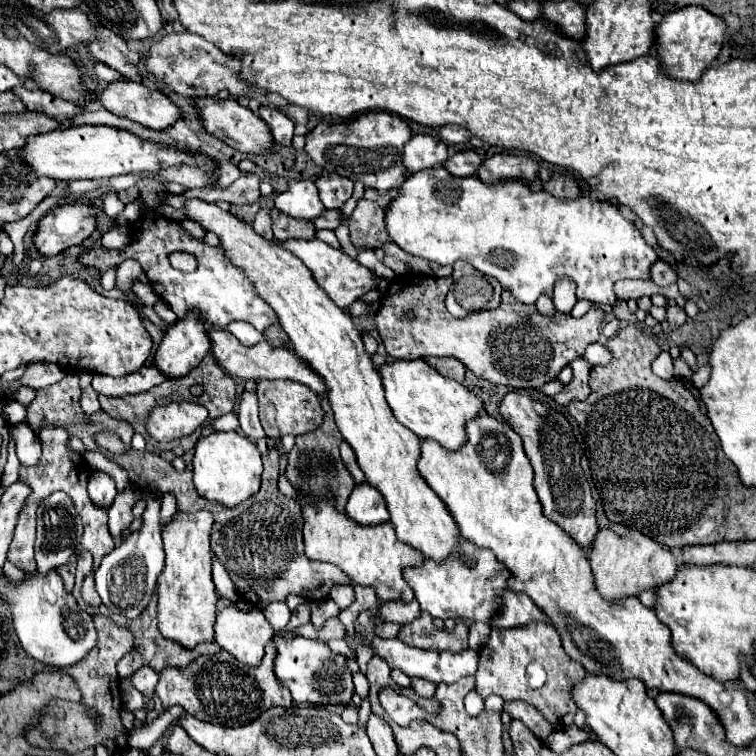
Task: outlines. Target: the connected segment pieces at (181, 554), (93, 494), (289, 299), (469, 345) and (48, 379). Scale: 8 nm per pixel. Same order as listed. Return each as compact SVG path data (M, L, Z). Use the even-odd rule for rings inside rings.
M200 510L194 514L176 512L170 522L162 528L164 540L164 570L158 576L158 628L160 634L178 640L184 648L192 650L200 642L214 640L214 620L216 620L216 602L218 596L214 592L212 582L212 560L214 554L210 550L210 528L212 514L208 510Z
M94 472L88 482L88 494L96 506L110 506L112 498L116 496L114 480L104 472Z
M196 198L186 202L186 212L190 220L202 224L208 232L214 232L220 238L230 262L252 278L260 298L278 314L294 352L300 354L300 358L320 378L324 378L328 388L326 398L334 410L336 426L342 438L356 452L366 482L384 496L398 540L416 548L434 562L446 562L456 546L460 546L458 524L440 496L422 482L416 470L420 440L392 418L392 410L388 410L388 404L384 402L384 390L380 390L380 376L364 350L360 330L354 326L352 318L330 302L328 294L316 286L300 258L284 250L280 244L258 236L252 224L220 210L216 204Z
M404 274L404 276L396 276L390 282L386 294L382 296L380 310L376 314L376 326L384 342L384 348L392 358L416 360L416 358L430 358L430 356L452 356L460 360L468 370L472 370L478 378L484 378L492 384L532 390L550 380L556 380L556 376L560 374L564 366L568 366L576 358L582 358L586 346L592 342L598 342L600 338L600 328L604 322L602 310L588 310L582 318L574 318L558 310L554 316L544 316L536 310L534 304L524 304L516 300L508 290L504 290L502 302L496 310L482 310L482 312L472 312L466 318L454 318L444 306L444 298L448 290L450 290L450 276L434 278L434 276L420 276L420 274L418 276ZM404 312L412 312L416 320L410 324L408 322L404 324L400 320Z
M36 362L36 364L28 364L24 376L20 378L20 384L30 386L30 388L42 388L42 386L62 380L64 376L66 376L66 372L60 366Z

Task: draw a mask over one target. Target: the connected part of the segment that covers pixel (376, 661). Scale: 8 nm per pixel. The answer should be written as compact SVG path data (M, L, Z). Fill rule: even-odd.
M374 656L368 664L368 680L370 680L370 702L372 702L372 712L378 714L380 718L384 718L384 708L378 702L378 690L380 686L392 686L395 691L408 697L409 693L414 692L411 688L400 688L394 684L394 680L390 678L390 668L386 662L382 662L382 658Z

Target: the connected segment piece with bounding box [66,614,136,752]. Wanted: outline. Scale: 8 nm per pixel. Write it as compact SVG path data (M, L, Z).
M98 614L94 616L94 624L96 630L100 632L100 642L96 648L92 648L76 666L66 668L66 672L70 676L74 676L74 680L78 680L78 688L82 692L82 698L86 704L94 706L96 710L100 710L100 718L102 718L102 726L100 726L100 744L106 746L110 752L116 750L124 750L128 744L128 732L120 722L120 708L122 708L122 698L120 698L120 686L118 686L118 674L116 674L116 664L120 658L124 658L126 654L130 654L136 644L134 644L134 636L126 626L116 626L110 618Z

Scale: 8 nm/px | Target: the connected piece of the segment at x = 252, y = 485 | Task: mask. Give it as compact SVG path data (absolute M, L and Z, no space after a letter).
M214 432L196 444L194 454L194 486L198 494L210 502L220 502L228 508L248 500L260 490L262 458L252 440L238 432Z

